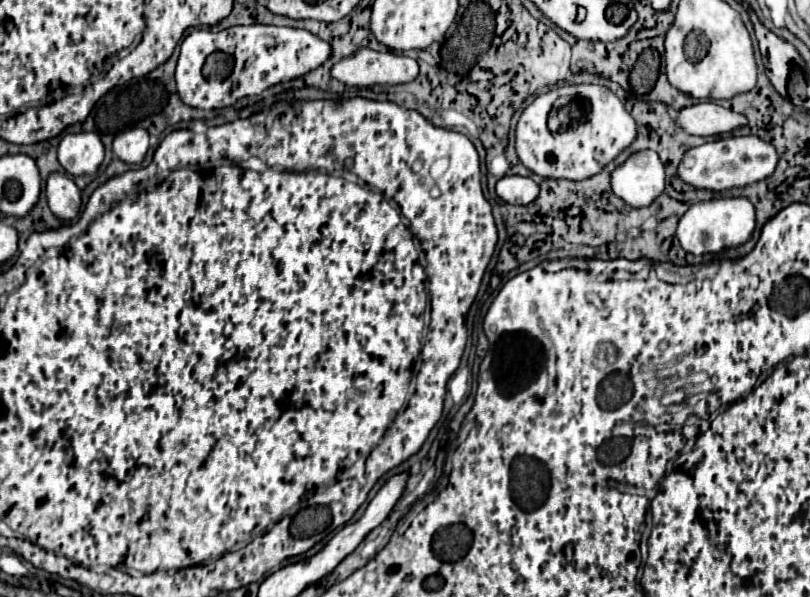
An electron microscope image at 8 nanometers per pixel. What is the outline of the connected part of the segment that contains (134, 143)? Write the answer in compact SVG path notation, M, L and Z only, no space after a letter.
M131 128L115 136L113 154L127 164L143 162L149 150L149 132L145 128Z

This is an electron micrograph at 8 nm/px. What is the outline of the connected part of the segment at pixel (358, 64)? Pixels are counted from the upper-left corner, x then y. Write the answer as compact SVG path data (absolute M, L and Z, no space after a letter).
M367 46L351 56L339 60L331 68L331 76L347 86L373 86L373 84L401 84L417 76L419 66L405 54L391 50L377 52Z

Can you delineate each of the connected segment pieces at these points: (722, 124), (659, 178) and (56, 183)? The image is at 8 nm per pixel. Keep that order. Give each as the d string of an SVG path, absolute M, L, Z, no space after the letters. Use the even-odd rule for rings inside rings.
M707 100L707 102L697 102L693 106L679 108L675 122L679 128L683 128L689 134L717 136L747 124L747 118Z
M653 150L633 152L611 172L613 192L633 208L649 206L665 186L665 170Z
M53 172L47 180L47 202L51 212L61 220L71 220L79 214L81 208L81 190L67 176Z

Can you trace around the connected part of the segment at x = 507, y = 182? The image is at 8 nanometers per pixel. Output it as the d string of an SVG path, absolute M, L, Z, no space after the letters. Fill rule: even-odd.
M503 176L497 180L497 196L507 204L531 204L539 194L539 186L525 176Z

